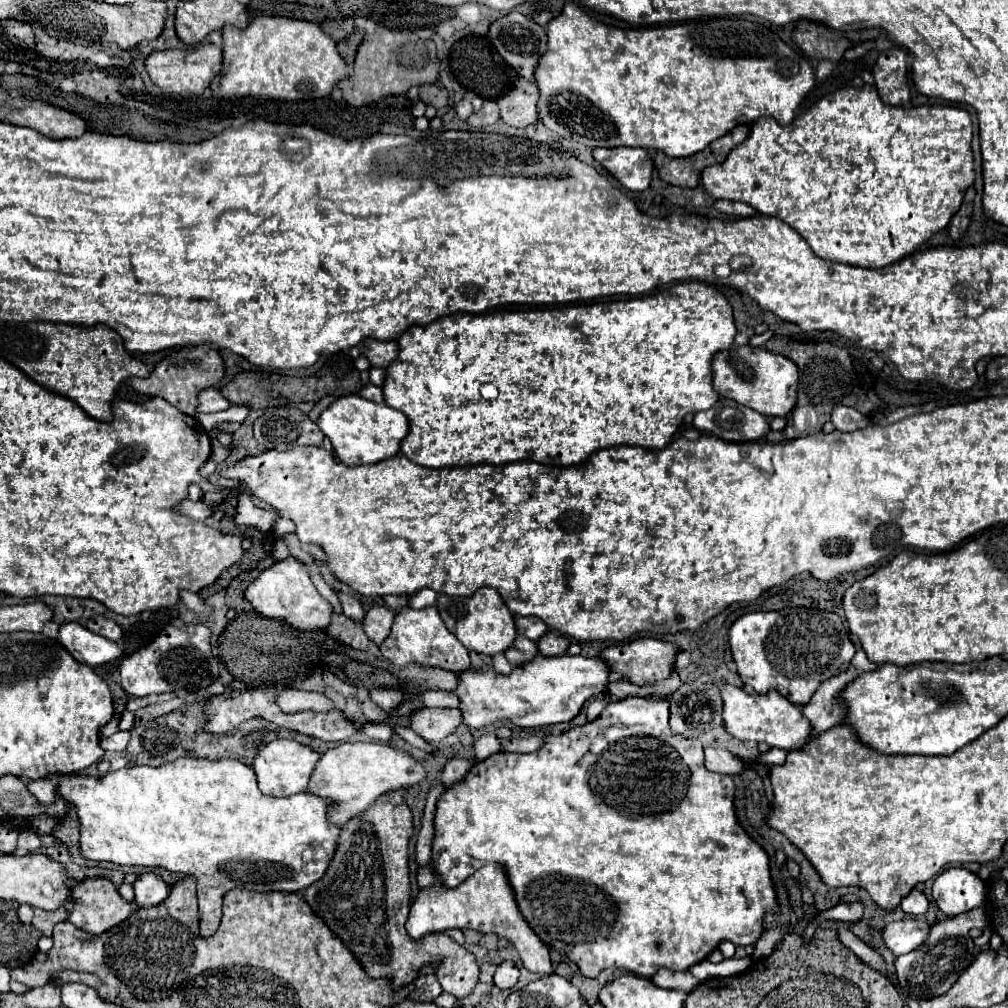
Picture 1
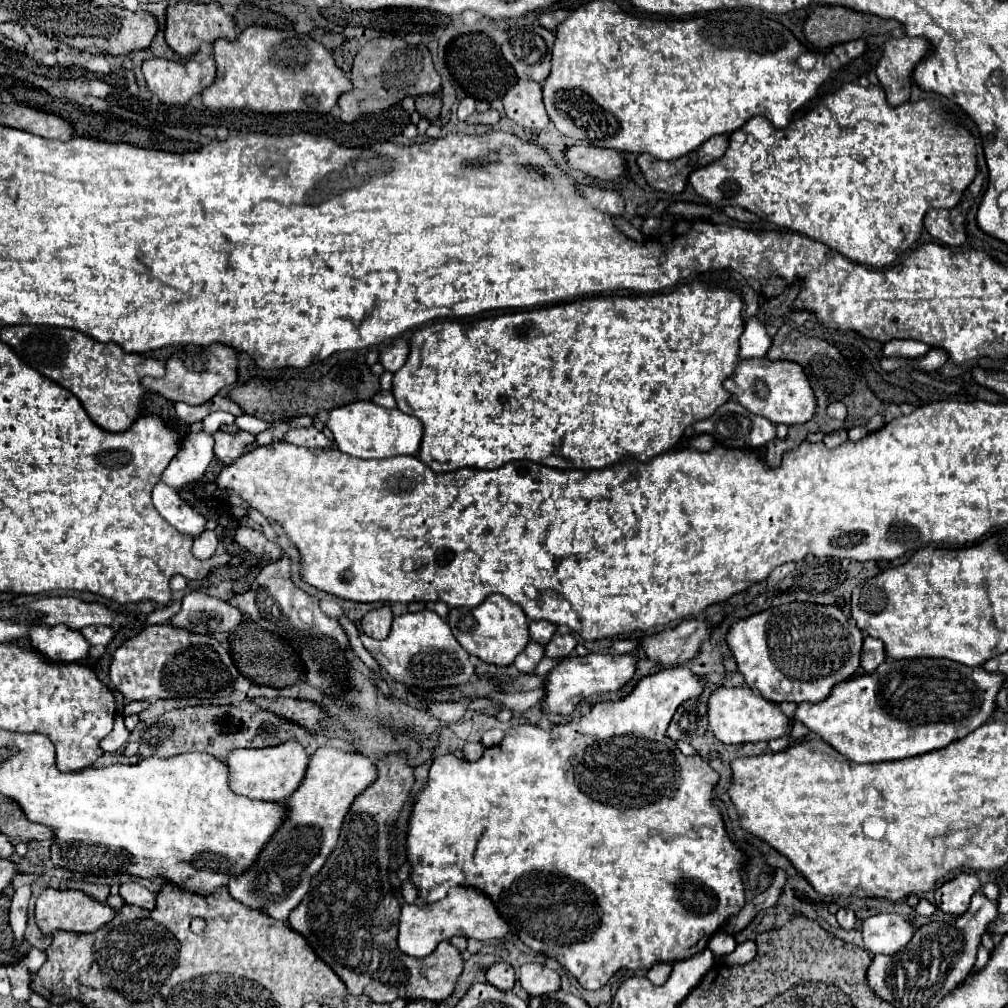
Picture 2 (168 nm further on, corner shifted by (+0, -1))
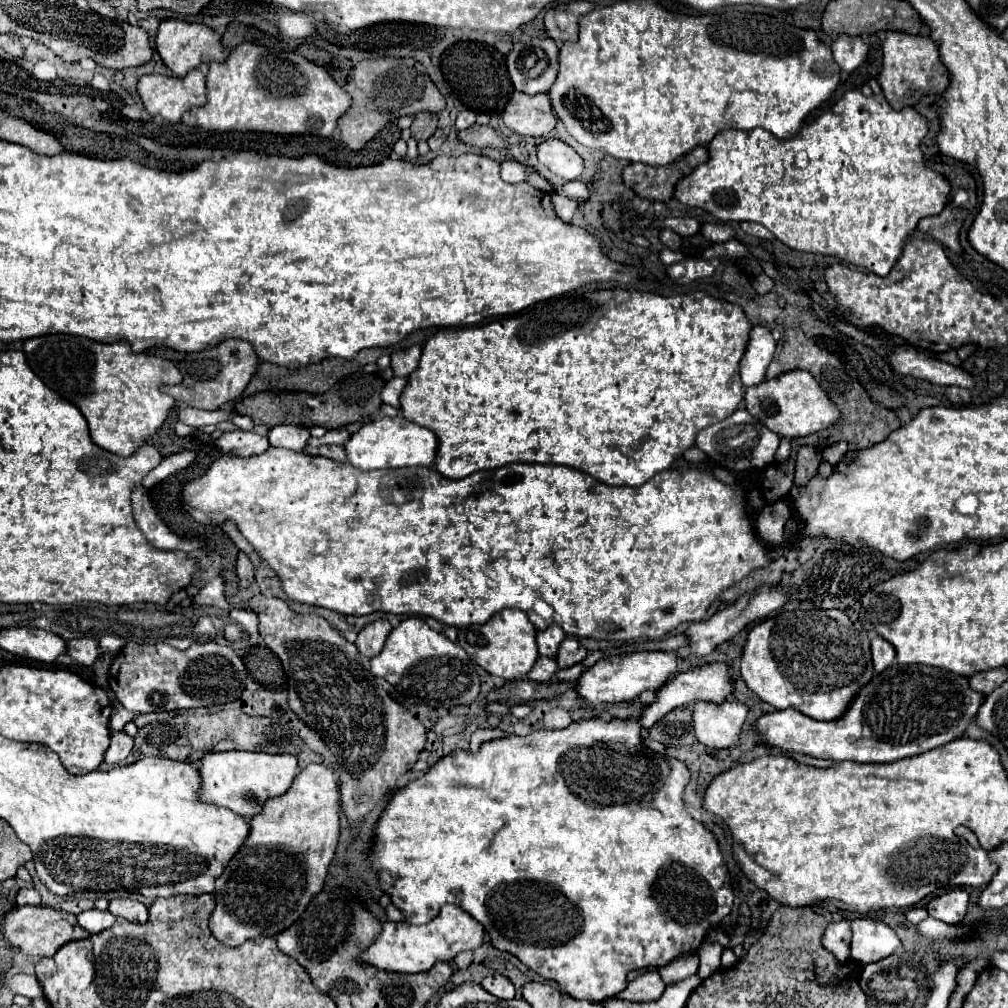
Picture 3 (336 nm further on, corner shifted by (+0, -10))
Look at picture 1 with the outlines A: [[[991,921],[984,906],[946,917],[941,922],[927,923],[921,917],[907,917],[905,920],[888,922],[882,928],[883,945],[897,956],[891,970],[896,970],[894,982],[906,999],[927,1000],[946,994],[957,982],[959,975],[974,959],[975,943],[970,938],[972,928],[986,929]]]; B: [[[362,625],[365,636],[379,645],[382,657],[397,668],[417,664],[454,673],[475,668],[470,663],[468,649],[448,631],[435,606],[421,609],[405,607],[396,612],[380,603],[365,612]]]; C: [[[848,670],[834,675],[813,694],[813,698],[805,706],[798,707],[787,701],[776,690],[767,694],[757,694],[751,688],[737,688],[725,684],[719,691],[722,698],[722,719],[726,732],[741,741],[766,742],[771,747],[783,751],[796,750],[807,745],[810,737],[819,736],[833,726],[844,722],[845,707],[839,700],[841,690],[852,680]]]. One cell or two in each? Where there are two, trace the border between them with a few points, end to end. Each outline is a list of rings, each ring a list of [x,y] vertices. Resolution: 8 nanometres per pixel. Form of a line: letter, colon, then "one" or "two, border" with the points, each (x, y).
A: two, border (930, 925), (924, 940), (919, 945), (897, 957)
B: two, border (396, 612), (387, 636), (379, 645)
C: two, border (801, 707), (802, 716), (809, 723), (811, 736)

